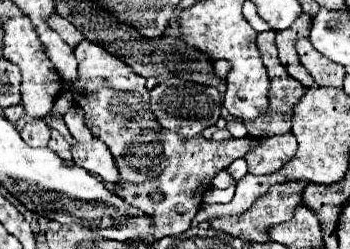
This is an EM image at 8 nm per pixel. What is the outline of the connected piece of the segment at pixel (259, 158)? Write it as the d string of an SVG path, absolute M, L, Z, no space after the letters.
M291 133L281 137L261 138L244 159L253 175L271 175L283 167L297 151L297 141Z

